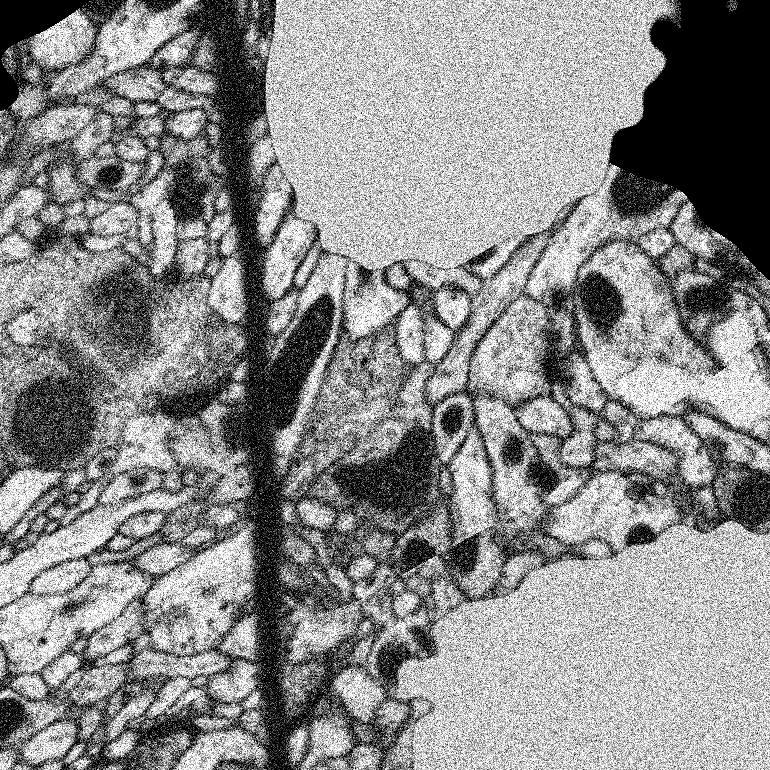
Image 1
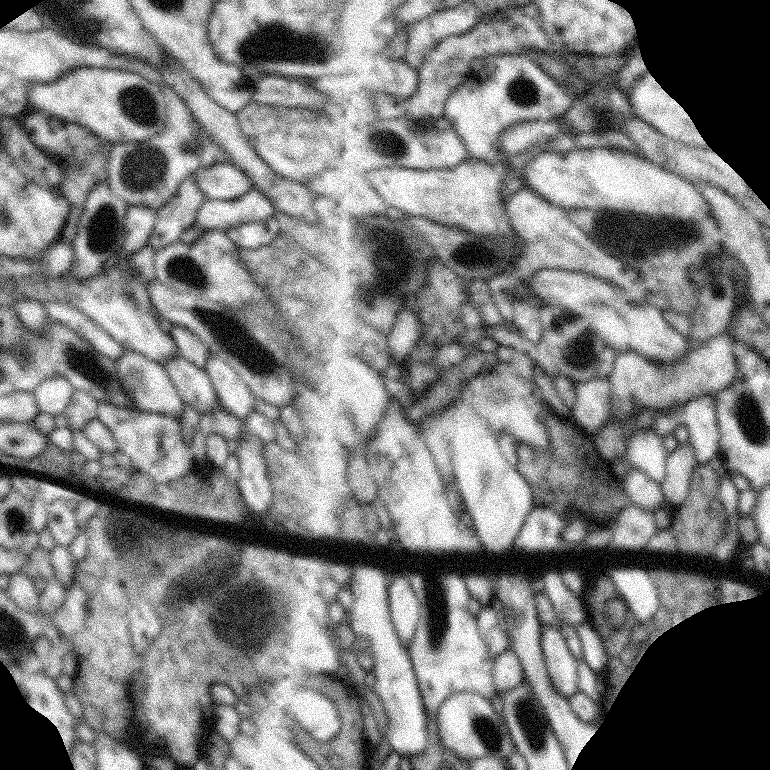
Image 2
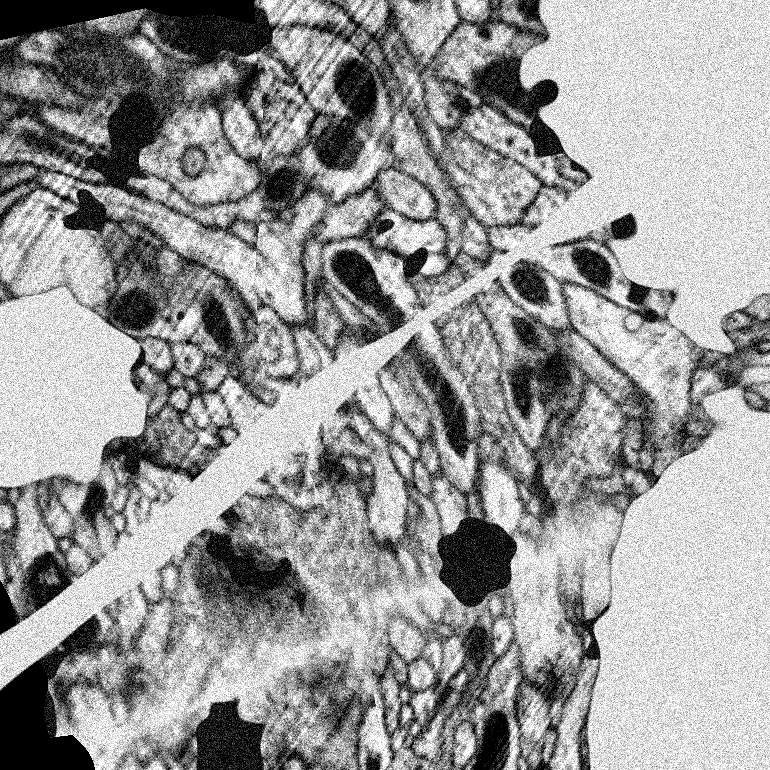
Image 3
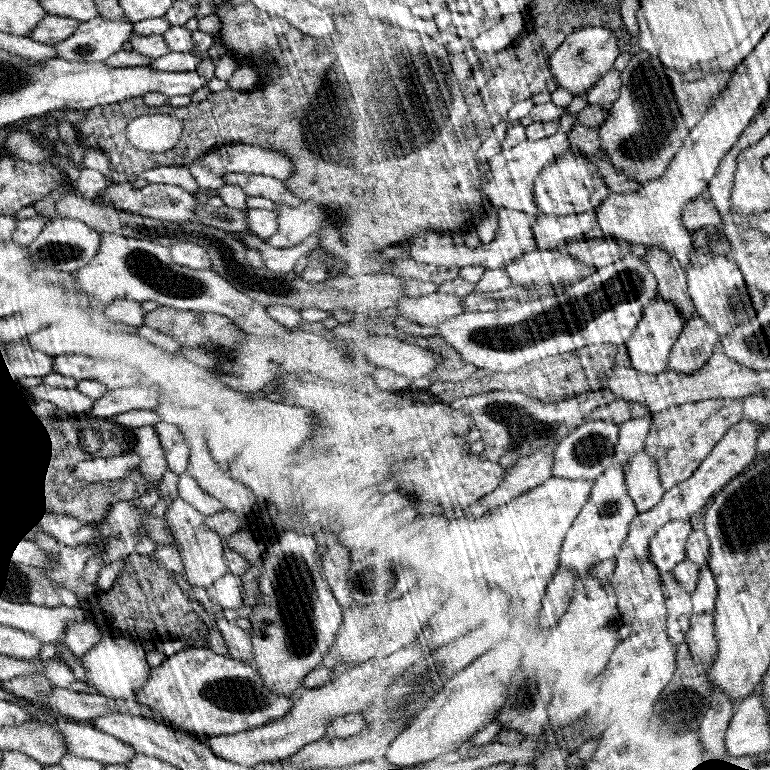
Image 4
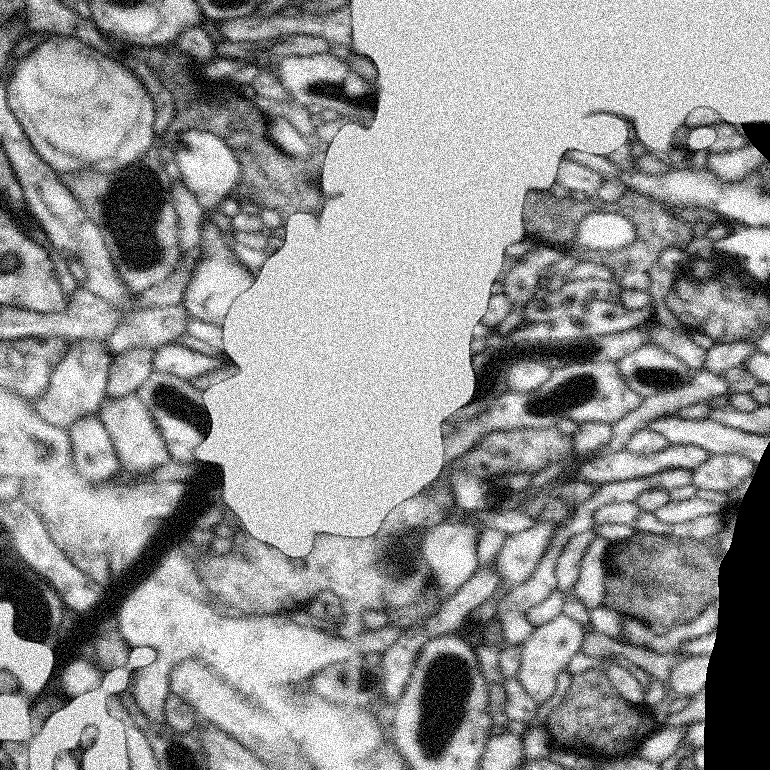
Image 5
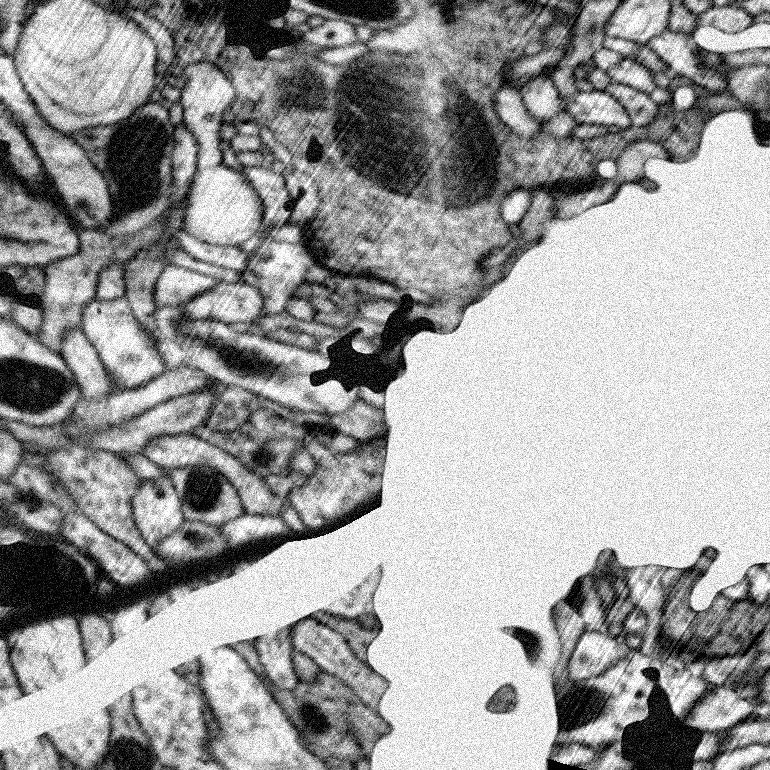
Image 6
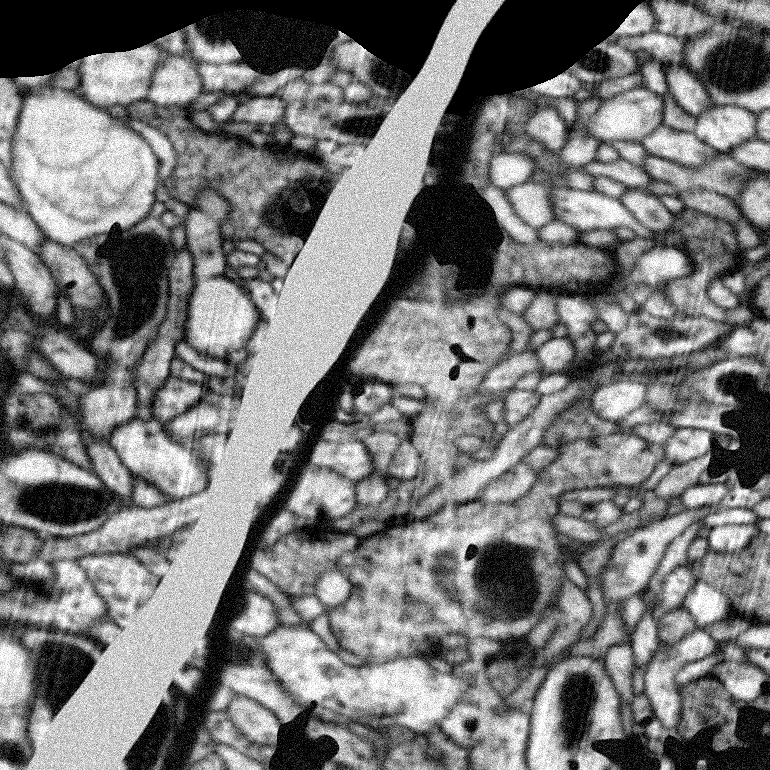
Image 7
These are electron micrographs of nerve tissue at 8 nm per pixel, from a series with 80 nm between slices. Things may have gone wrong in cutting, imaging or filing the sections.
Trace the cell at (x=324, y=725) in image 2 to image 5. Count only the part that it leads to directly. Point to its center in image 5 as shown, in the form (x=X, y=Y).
(x=606, y=231)

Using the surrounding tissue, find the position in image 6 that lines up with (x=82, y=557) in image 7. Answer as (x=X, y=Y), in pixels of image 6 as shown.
(x=61, y=455)

